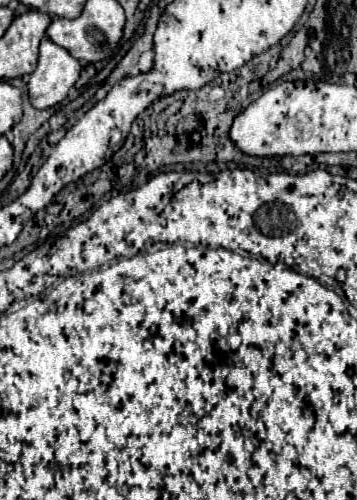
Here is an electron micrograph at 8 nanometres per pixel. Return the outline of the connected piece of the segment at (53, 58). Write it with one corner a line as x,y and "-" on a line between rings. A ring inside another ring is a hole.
44,38
40,44
40,60
28,80
30,104
46,110
68,96
68,90
80,78
82,66
64,48

